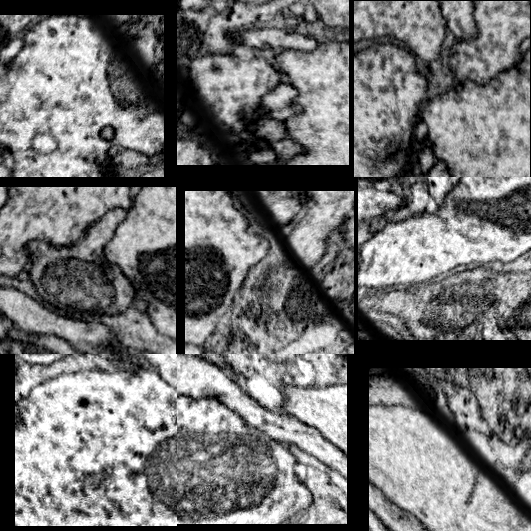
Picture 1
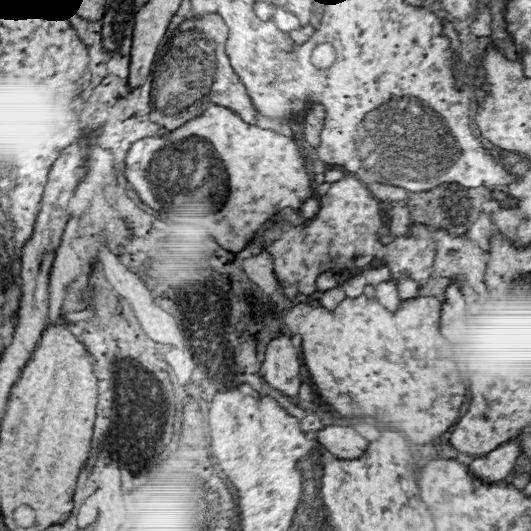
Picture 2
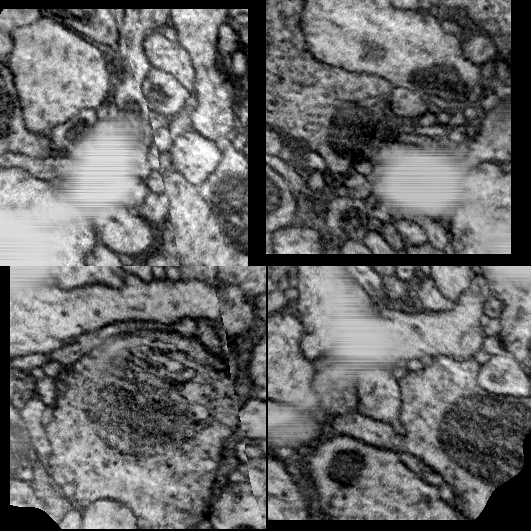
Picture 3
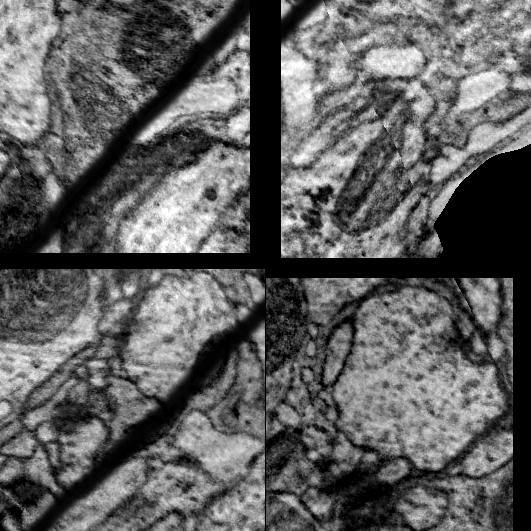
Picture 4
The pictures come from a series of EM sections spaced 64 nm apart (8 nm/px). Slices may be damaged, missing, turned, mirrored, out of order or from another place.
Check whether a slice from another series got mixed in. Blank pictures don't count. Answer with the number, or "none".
3

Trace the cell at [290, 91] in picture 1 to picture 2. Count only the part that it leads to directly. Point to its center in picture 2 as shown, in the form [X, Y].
[386, 293]

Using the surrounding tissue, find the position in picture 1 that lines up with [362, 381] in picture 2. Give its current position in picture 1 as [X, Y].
[378, 140]

